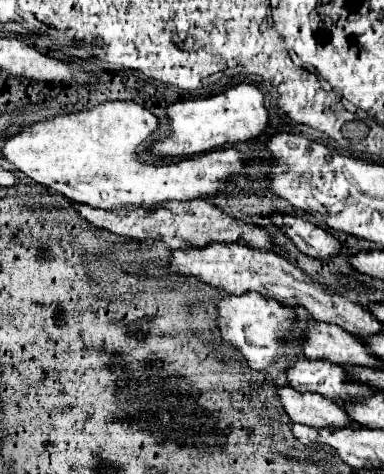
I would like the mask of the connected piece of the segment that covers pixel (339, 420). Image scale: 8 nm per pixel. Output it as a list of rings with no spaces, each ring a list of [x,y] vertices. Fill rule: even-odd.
[[[284,385],[284,387],[276,387],[276,395],[292,421],[298,421],[298,423],[304,423],[310,427],[312,425],[356,427],[350,421],[350,417],[346,415],[346,411],[342,411],[342,407],[336,401],[330,401],[318,393],[300,393],[300,391]]]

